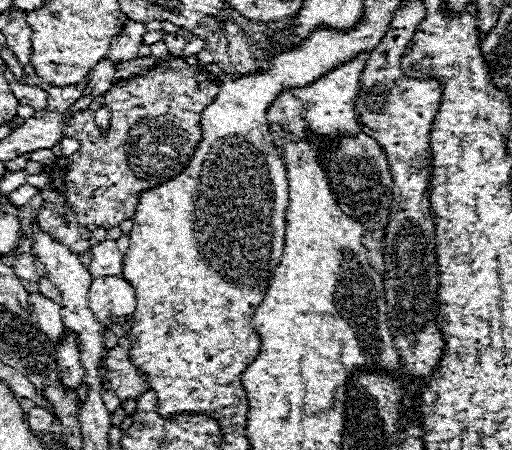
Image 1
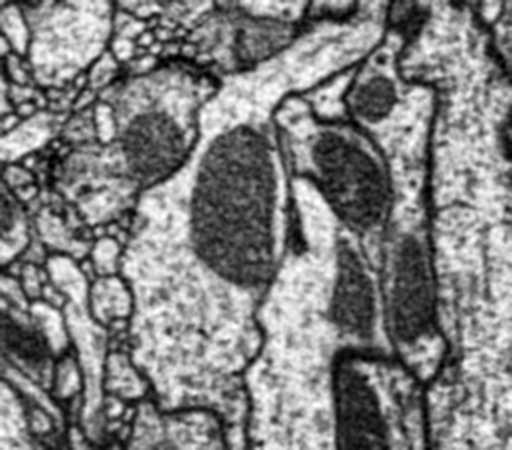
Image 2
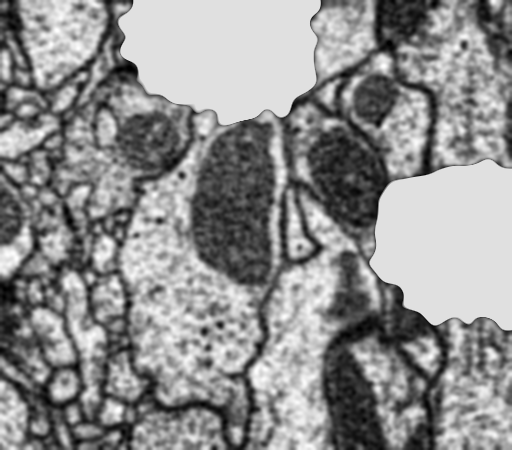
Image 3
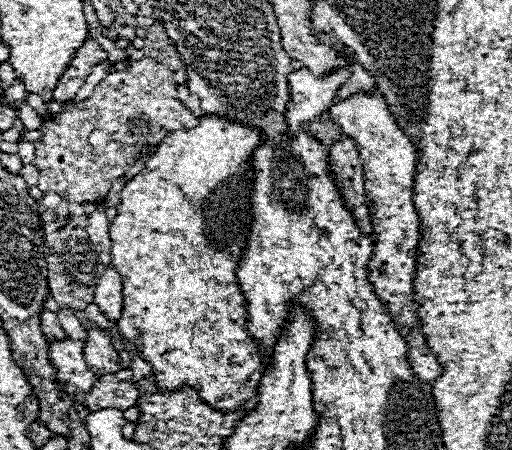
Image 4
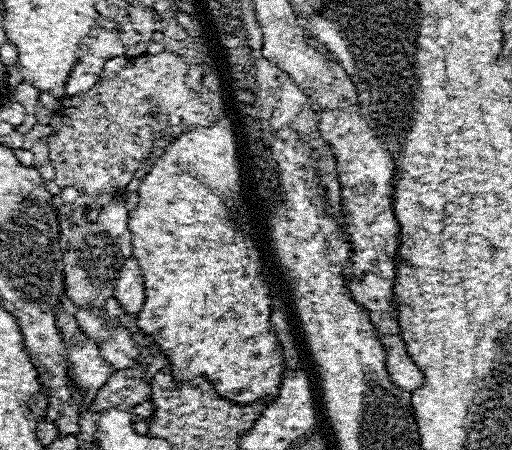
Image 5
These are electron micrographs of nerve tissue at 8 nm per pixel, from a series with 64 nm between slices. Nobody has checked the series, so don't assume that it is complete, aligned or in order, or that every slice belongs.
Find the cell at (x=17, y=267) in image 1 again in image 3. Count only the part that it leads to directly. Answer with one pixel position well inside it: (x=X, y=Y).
(x=36, y=293)

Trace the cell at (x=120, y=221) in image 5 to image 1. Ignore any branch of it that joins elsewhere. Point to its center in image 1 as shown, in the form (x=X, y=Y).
(x=107, y=260)

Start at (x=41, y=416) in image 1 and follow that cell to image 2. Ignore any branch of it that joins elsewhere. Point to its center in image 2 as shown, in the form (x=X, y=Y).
(x=41, y=423)

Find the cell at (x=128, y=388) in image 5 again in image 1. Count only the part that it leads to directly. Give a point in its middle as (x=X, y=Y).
(x=125, y=380)

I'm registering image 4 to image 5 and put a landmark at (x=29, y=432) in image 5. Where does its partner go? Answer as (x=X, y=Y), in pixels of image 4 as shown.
(x=21, y=435)

